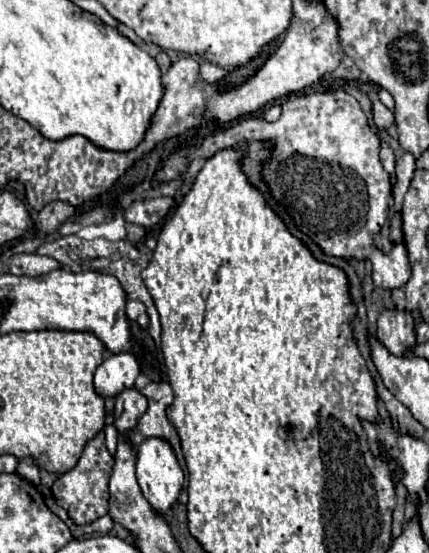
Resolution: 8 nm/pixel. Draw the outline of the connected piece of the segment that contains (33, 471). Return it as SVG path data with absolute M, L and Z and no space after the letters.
M32 458L19 460L16 473L24 480L37 486L41 483L41 470Z

